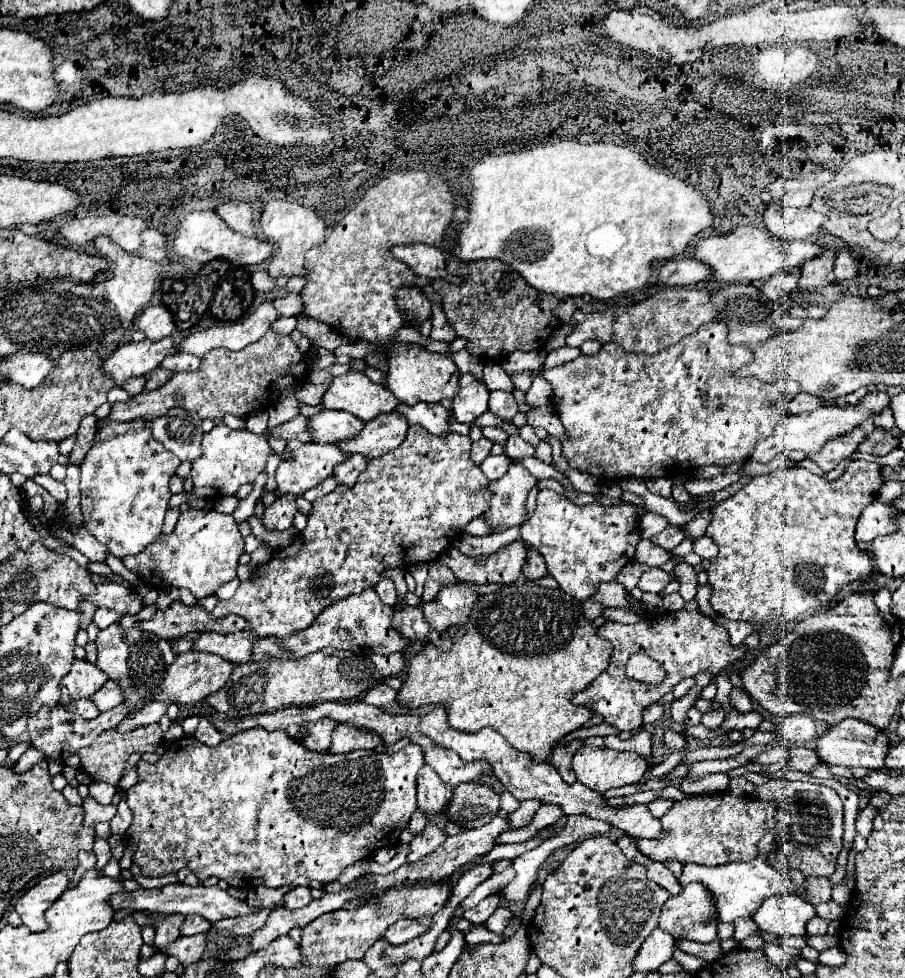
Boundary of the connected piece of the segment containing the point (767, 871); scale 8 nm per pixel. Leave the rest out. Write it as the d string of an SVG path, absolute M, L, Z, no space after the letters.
M757 857L747 863L727 863L723 867L703 867L695 863L683 863L683 873L679 877L679 885L701 883L711 893L711 899L717 909L717 917L723 923L733 923L739 917L753 917L753 913L761 907L761 903L777 893L797 893L791 877L773 869L765 857Z

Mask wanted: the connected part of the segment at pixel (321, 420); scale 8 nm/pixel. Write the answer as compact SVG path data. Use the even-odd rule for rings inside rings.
M323 409L321 413L313 415L307 423L307 431L313 435L315 443L337 443L345 441L347 437L355 437L355 433L365 423L353 417L351 413Z

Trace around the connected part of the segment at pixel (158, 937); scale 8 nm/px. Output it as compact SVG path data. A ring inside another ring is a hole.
M171 915L169 919L165 919L161 923L153 923L153 927L155 927L155 947L157 949L163 951L163 947L171 945L181 935L179 925L183 923L183 919L185 919L183 915Z

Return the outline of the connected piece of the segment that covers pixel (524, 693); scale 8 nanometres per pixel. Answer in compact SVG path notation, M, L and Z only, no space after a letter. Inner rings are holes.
M519 579L515 581L513 585L507 585L507 587L501 587L499 591L495 593L489 593L489 595L483 595L479 597L479 601L475 603L475 607L471 609L469 613L469 619L463 623L463 625L453 625L451 629L447 629L447 635L451 637L451 649L449 651L439 651L435 649L433 645L425 645L413 659L411 663L407 665L407 677L403 681L403 687L399 689L397 693L397 703L401 703L405 709L411 709L411 705L417 707L425 707L425 705L445 705L447 703L447 725L451 729L457 729L457 731L463 731L463 733L477 733L481 731L483 727L491 727L495 729L497 733L501 733L505 737L507 743L511 743L517 751L523 751L523 753L529 753L531 755L531 761L533 763L545 763L553 751L553 747L557 745L557 741L565 735L569 735L571 731L579 729L593 713L589 709L583 709L583 707L575 707L571 705L571 697L577 693L577 691L583 691L593 679L597 679L609 665L609 657L611 657L611 645L607 645L607 641L603 641L601 637L597 637L595 633L595 627L591 625L591 621L587 621L583 617L583 611L581 611L581 603L563 593L561 589L545 589L545 587L539 587L537 583L531 583L527 579Z

